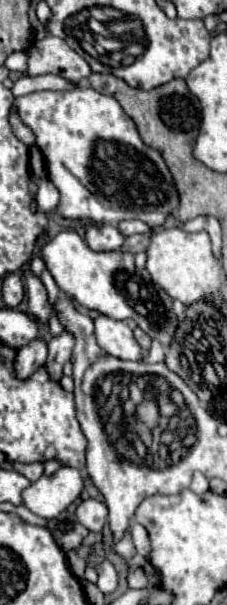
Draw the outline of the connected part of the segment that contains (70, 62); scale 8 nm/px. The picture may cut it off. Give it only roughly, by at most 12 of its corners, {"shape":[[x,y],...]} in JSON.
{"shape":[[58,36],[36,42],[28,74],[58,74],[74,84],[88,62]]}

